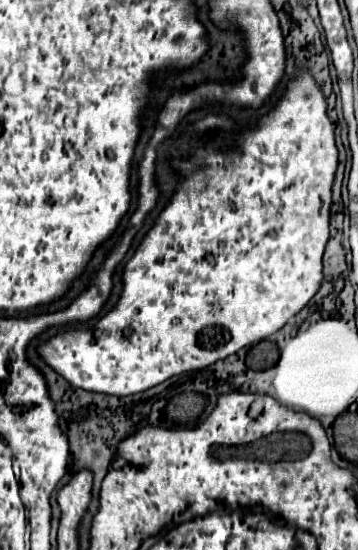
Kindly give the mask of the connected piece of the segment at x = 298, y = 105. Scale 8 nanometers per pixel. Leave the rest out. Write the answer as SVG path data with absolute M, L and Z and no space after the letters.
M304 74L298 80L288 84L284 98L280 98L278 106L260 120L258 128L252 132L246 132L242 136L242 154L210 152L210 154L198 154L198 160L180 164L180 172L184 176L182 184L176 190L176 194L172 196L172 200L168 202L168 206L158 216L154 228L146 234L146 238L138 246L136 254L128 260L126 270L124 270L122 298L114 306L114 310L110 310L104 318L100 318L98 324L94 326L94 330L74 330L74 332L58 334L50 342L42 344L38 348L38 352L74 388L128 396L128 394L144 392L180 372L202 370L202 368L214 364L216 360L224 360L226 356L230 356L242 348L249 348L266 340L268 336L278 332L294 314L298 314L320 288L322 254L324 254L326 240L330 236L330 228L328 228L330 202L332 202L330 188L332 188L336 166L338 166L338 150L334 144L334 126L326 114L326 100L324 100L320 88L314 84L312 76Z

